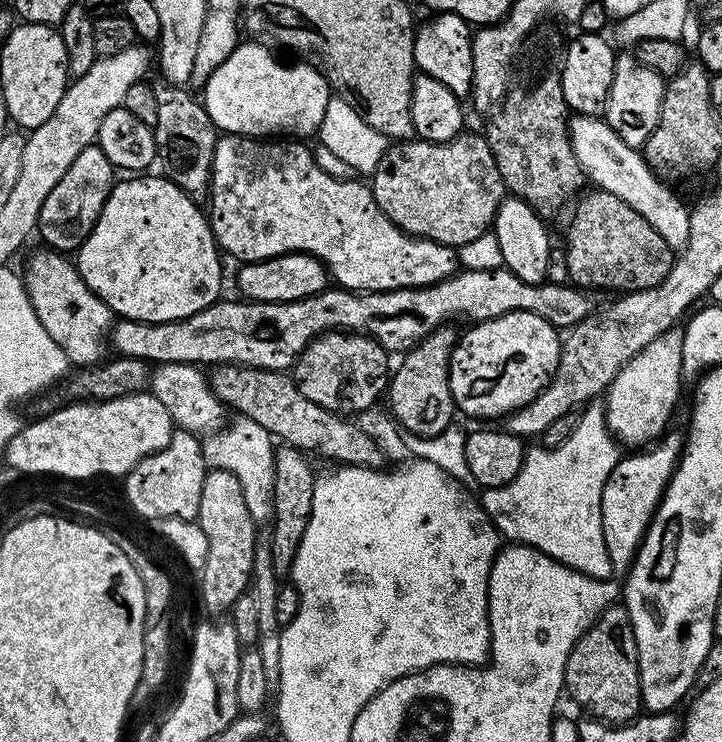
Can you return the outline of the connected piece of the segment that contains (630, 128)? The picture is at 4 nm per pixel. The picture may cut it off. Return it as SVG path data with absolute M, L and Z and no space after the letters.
M624 50L624 53L621 51L617 55L614 82L610 86L608 103L604 105L602 116L612 127L614 134L622 138L622 142L640 150L650 138L650 134L654 134L660 121L665 83L665 77L654 69L640 65L631 51Z

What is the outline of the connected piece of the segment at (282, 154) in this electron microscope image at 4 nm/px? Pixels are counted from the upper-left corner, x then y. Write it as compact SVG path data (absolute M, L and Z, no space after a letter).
M224 134L219 137L216 141L216 149L214 150L214 162L212 163L212 182L210 185L210 197L212 196L212 212L210 211L210 223L212 226L212 235L216 237L216 243L219 245L221 249L225 253L228 252L232 256L237 256L240 259L240 262L251 262L254 260L269 260L270 258L274 258L275 256L285 256L286 254L290 254L291 252L305 252L306 254L310 254L311 256L318 257L322 263L324 263L325 268L328 269L328 275L331 277L333 281L341 289L354 292L357 294L363 294L366 292L389 292L390 290L398 290L399 288L425 288L426 286L430 286L431 284L437 284L438 282L442 282L446 278L450 278L451 276L456 275L458 271L458 252L455 247L449 246L447 244L439 244L438 242L434 242L433 240L421 240L418 236L410 236L407 232L404 232L402 229L398 227L394 222L390 222L390 218L386 218L386 214L382 214L382 210L378 206L378 202L372 196L372 189L369 187L367 183L359 184L356 178L350 180L339 180L336 176L331 176L326 172L326 170L322 170L316 161L313 149L310 147L307 148L307 143L297 142L292 138L276 138L276 139L268 139L268 138L253 138L251 136L233 136L231 134Z

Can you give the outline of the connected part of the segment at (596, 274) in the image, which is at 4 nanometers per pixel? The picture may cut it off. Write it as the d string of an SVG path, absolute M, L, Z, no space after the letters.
M585 191L575 201L576 209L568 224L568 280L584 290L613 288L616 294L659 286L673 262L662 237L646 218L642 218L642 214L626 206L622 198L609 192L591 191Z

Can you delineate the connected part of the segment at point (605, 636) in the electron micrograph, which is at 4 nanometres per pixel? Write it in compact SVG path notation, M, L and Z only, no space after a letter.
M613 606L581 636L579 642L570 650L570 654L566 658L566 670L564 671L564 687L567 695L572 695L572 700L580 708L585 708L587 715L593 720L602 720L605 724L613 726L623 726L629 722L635 721L636 717L641 715L642 701L640 699L640 664L636 660L636 642L632 638L632 625L628 622L628 617L623 611L618 610L619 607Z

